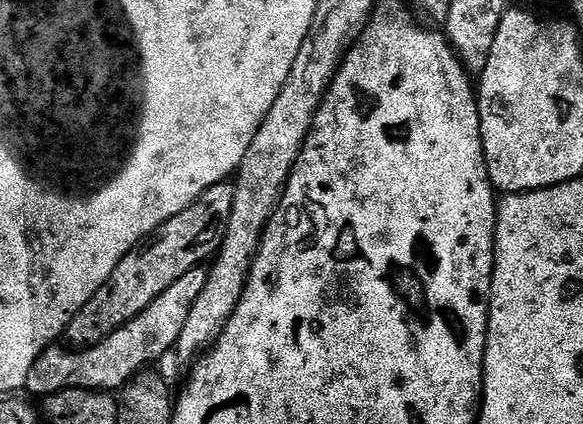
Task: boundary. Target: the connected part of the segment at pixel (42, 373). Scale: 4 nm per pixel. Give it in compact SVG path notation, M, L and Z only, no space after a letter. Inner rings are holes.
M207 266L190 269L190 273L174 281L166 293L154 297L154 301L150 301L150 305L138 313L138 317L126 321L122 329L110 333L110 337L98 345L79 349L68 345L45 346L37 354L34 365L30 365L30 373L26 377L27 394L43 397L62 389L119 392L138 372L151 368L155 359L162 358L167 351L169 354L175 348L178 337L182 337L182 329L186 329L186 317L190 317L190 308L194 301L198 301L198 296L206 285L207 276Z

